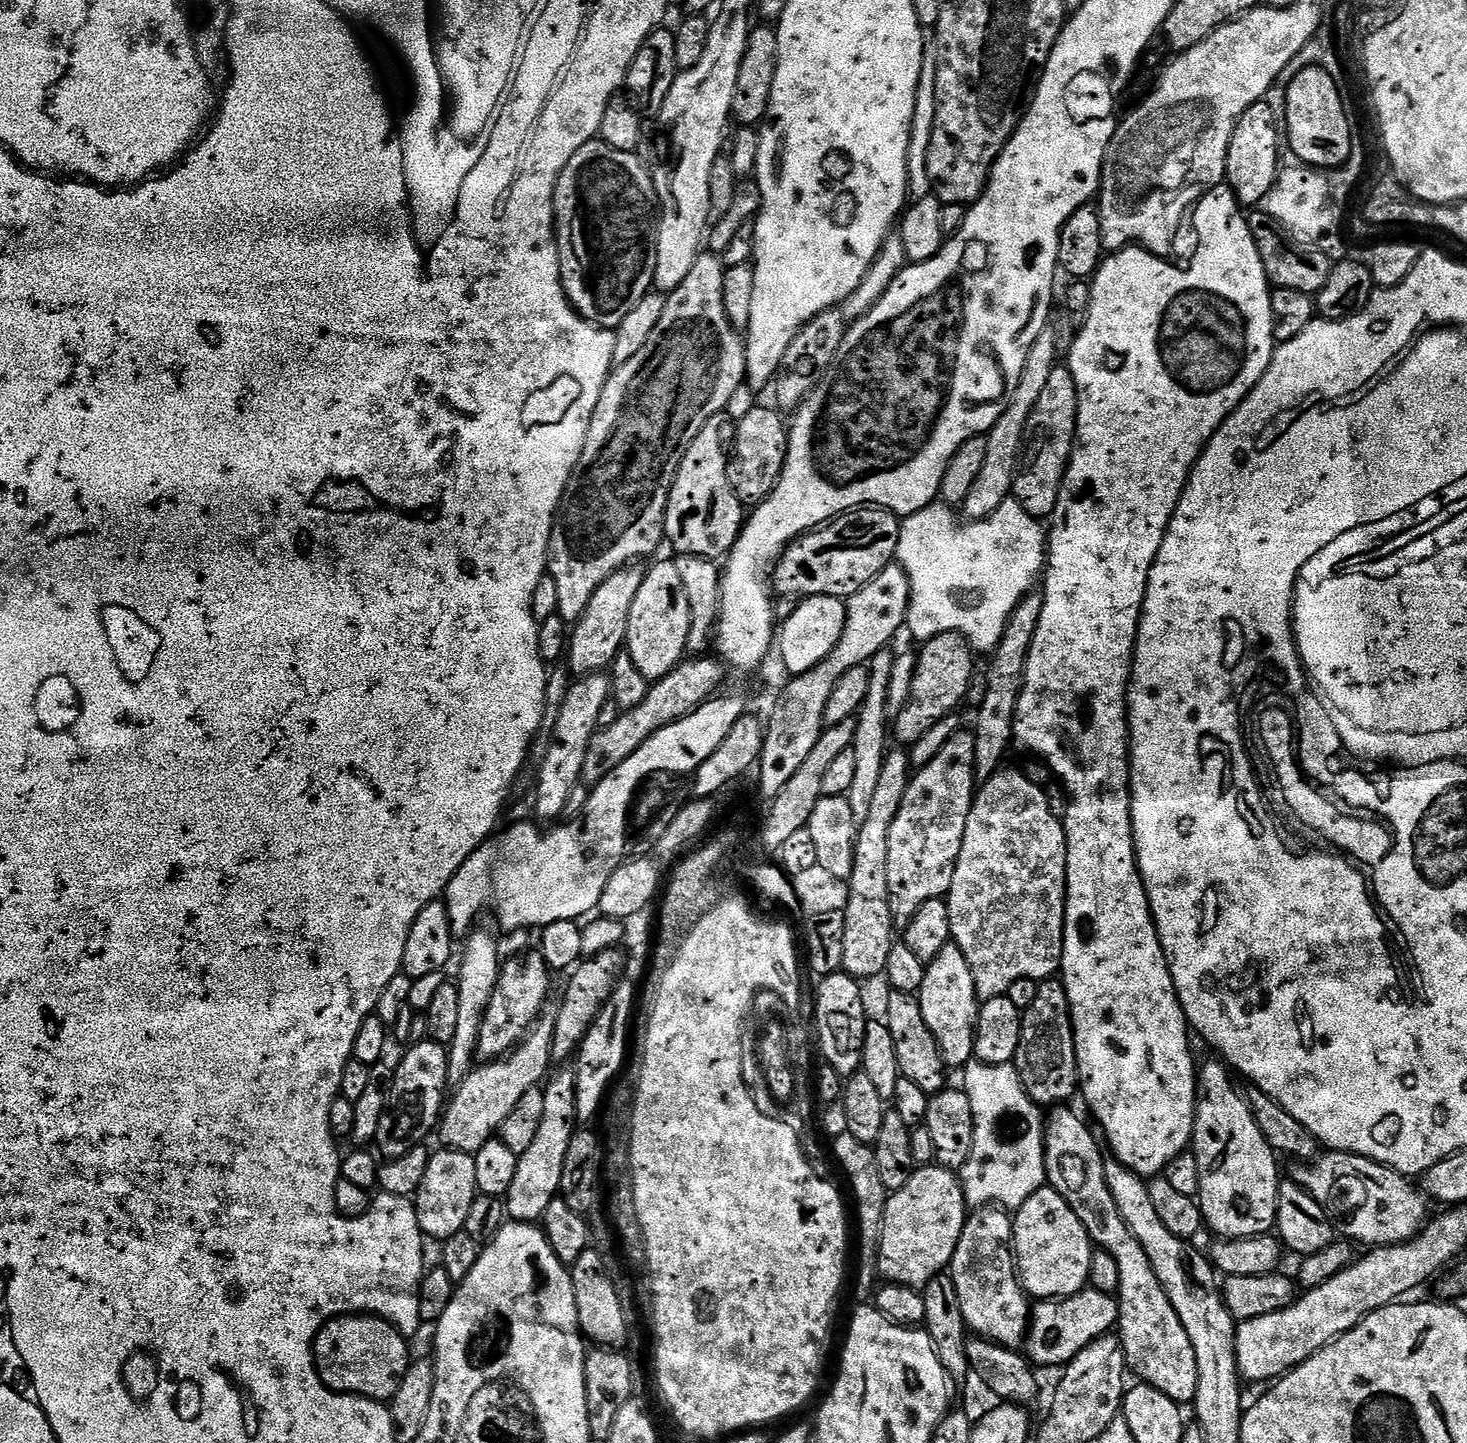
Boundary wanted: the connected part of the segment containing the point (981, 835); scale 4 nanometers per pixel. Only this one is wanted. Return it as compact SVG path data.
M1002 766L990 779L983 781L973 797L972 809L966 822L966 834L962 838L962 850L958 854L958 862L954 870L954 882L946 897L952 940L962 950L962 954L966 954L966 962L970 962L970 974L974 974L976 994L981 1001L989 1000L995 996L1007 996L1010 986L1020 979L1032 979L1039 982L1055 977L1060 971L1062 950L1064 949L1064 915L1066 914L1066 898L1068 897L1068 887L1066 886L1068 843L1066 842L1064 825L1061 817L1052 813L1045 789L1039 784L1030 782L1019 767L1008 767Z

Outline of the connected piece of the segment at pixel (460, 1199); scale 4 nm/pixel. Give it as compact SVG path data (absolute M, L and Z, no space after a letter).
M441 1147L432 1152L426 1166L426 1178L417 1190L414 1203L418 1214L418 1226L425 1237L432 1236L437 1242L449 1240L464 1230L470 1218L470 1206L474 1206L478 1195L476 1186L476 1158L471 1152L459 1152L453 1148Z

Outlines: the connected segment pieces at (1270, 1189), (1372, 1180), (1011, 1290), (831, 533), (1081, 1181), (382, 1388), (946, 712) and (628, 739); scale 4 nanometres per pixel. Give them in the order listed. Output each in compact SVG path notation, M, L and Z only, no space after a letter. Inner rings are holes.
M1219 1059L1216 1060L1209 1064L1201 1063L1196 1077L1196 1125L1192 1131L1190 1148L1198 1158L1200 1213L1204 1215L1207 1227L1217 1232L1217 1237L1241 1240L1251 1236L1267 1236L1275 1229L1276 1211L1280 1201L1282 1173L1276 1165L1278 1156L1266 1142L1262 1130L1258 1130L1258 1122L1254 1122L1254 1114L1247 1099L1241 1093L1240 1096L1236 1093L1236 1084L1232 1081L1233 1073Z
M1328 1150L1319 1158L1311 1161L1310 1166L1300 1162L1293 1168L1296 1169L1290 1172L1291 1179L1303 1186L1314 1198L1314 1202L1318 1202L1318 1206L1322 1206L1322 1210L1326 1210L1337 1233L1343 1239L1353 1241L1357 1245L1404 1244L1416 1237L1430 1219L1430 1211L1428 1212L1430 1204L1423 1191L1417 1185L1415 1188L1412 1185L1415 1183L1409 1177L1401 1176L1400 1173L1395 1172L1392 1168L1387 1168L1385 1164L1379 1164L1376 1160L1367 1160L1365 1156L1356 1156L1352 1152Z
M999 1206L975 1209L964 1221L950 1275L967 1327L977 1337L1016 1350L1028 1339L1030 1297L1021 1286L1020 1274L1016 1271L1016 1253L1012 1246L1013 1219L1011 1211Z
M865 506L846 512L835 520L793 540L780 555L771 587L777 597L794 595L852 596L870 582L886 565L893 563L901 517L887 508Z
M1056 1106L1049 1112L1052 1113L1047 1113L1044 1125L1044 1174L1051 1188L1058 1194L1062 1194L1062 1198L1066 1198L1074 1214L1078 1214L1082 1226L1086 1226L1093 1245L1099 1251L1110 1254L1114 1262L1118 1262L1120 1279L1118 1335L1128 1359L1131 1375L1140 1376L1136 1378L1150 1385L1151 1388L1156 1388L1162 1394L1166 1394L1166 1398L1170 1398L1176 1404L1191 1405L1195 1401L1198 1390L1198 1362L1194 1358L1194 1346L1190 1346L1190 1338L1178 1314L1174 1314L1174 1306L1170 1306L1170 1298L1166 1298L1166 1290L1162 1290L1162 1282L1158 1282L1158 1274L1154 1274L1154 1266L1150 1266L1150 1258L1146 1258L1146 1250L1142 1250L1142 1242L1134 1238L1126 1218L1122 1218L1122 1210L1118 1208L1118 1202L1114 1200L1110 1186L1106 1184L1104 1169L1106 1156L1105 1153L1100 1153L1101 1141L1098 1136L1096 1141L1095 1134L1088 1129L1089 1121L1087 1119L1084 1121L1078 1113L1071 1112L1068 1106Z
M349 1314L328 1320L316 1335L316 1345L312 1353L316 1356L316 1369L322 1382L336 1392L350 1392L354 1396L364 1396L368 1400L381 1402L391 1401L398 1394L398 1386L402 1386L402 1378L406 1378L410 1355L409 1341L391 1324L375 1314Z
M943 632L933 636L931 640L923 641L921 651L916 657L916 673L913 676L913 686L909 700L900 712L894 716L894 740L900 746L911 746L930 730L942 718L953 715L956 707L965 703L967 686L974 663L974 653L967 638L957 632Z
M685 658L681 660L678 667L670 670L670 674L666 674L666 678L655 681L649 687L646 698L638 706L621 711L620 717L610 726L597 730L586 750L583 783L589 786L602 783L611 772L618 770L618 766L622 766L622 762L626 762L626 758L630 758L630 754L634 754L634 750L638 750L638 746L642 746L642 742L646 742L658 730L686 718L695 708L701 708L706 701L713 699L723 689L720 687L724 684L725 665L719 659L716 659L717 661L704 659L708 658Z

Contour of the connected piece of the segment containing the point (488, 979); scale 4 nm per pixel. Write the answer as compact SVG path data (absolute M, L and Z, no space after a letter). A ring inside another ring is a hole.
M476 930L467 937L467 940L464 961L460 964L460 980L458 979L458 1031L454 1034L451 1044L447 1045L448 1079L452 1082L466 1079L474 1067L480 1023L484 1018L486 1006L494 994L494 986L498 982L502 967L500 948L490 933Z

